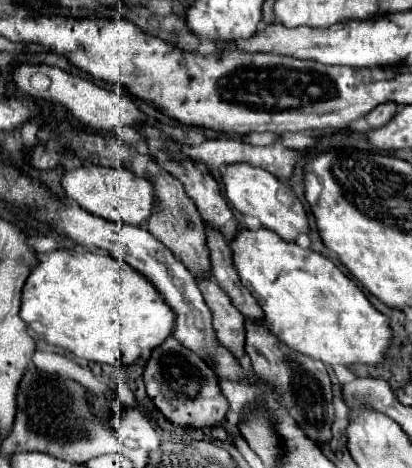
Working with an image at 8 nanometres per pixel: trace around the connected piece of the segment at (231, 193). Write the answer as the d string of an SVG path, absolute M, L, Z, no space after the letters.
M230 165L222 169L222 179L226 199L232 203L232 207L242 215L256 217L266 229L278 233L284 241L294 243L298 235L310 233L308 213L288 183L282 183L268 171L250 165Z

